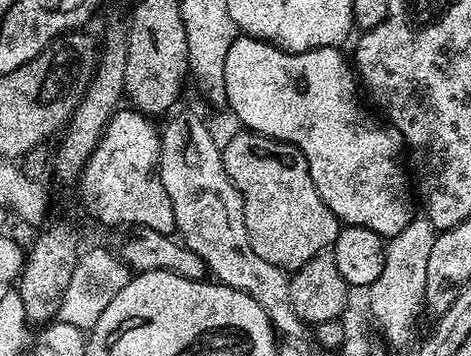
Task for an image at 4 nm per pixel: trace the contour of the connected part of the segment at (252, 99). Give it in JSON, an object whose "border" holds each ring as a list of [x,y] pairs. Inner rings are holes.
{"border":[[[243,34],[237,35],[235,42],[230,46],[230,52],[226,56],[224,84],[225,98],[227,100],[226,108],[233,112],[241,120],[243,127],[249,132],[260,132],[263,136],[269,136],[275,140],[284,140],[288,144],[296,145],[308,163],[310,178],[314,178],[314,186],[318,194],[330,206],[330,210],[345,225],[353,224],[362,226],[366,230],[374,230],[378,235],[391,238],[398,235],[414,219],[412,212],[412,200],[414,204],[414,192],[410,187],[410,176],[406,171],[406,149],[404,139],[397,128],[389,126],[387,123],[375,120],[366,109],[360,105],[360,100],[356,97],[356,88],[358,92],[358,80],[354,75],[353,65],[343,56],[340,48],[315,48],[309,52],[286,52],[283,48],[278,48],[274,44],[269,44],[266,40],[255,40],[252,36]]]}

